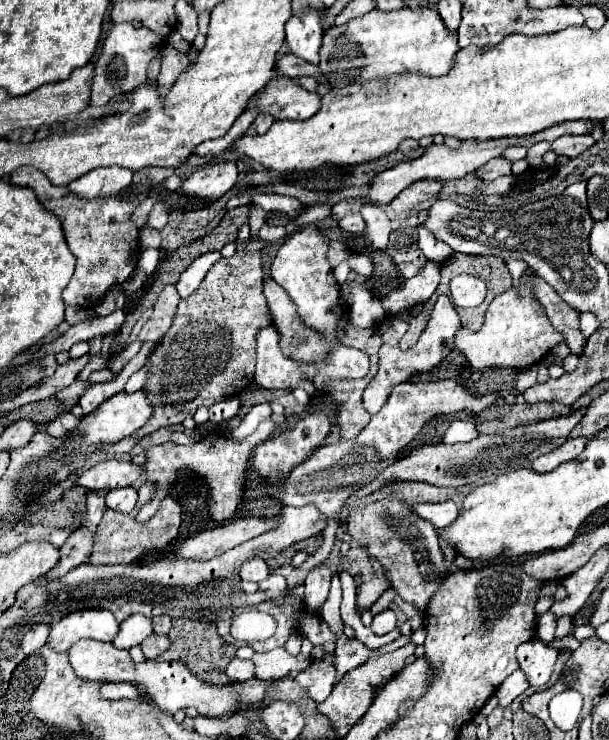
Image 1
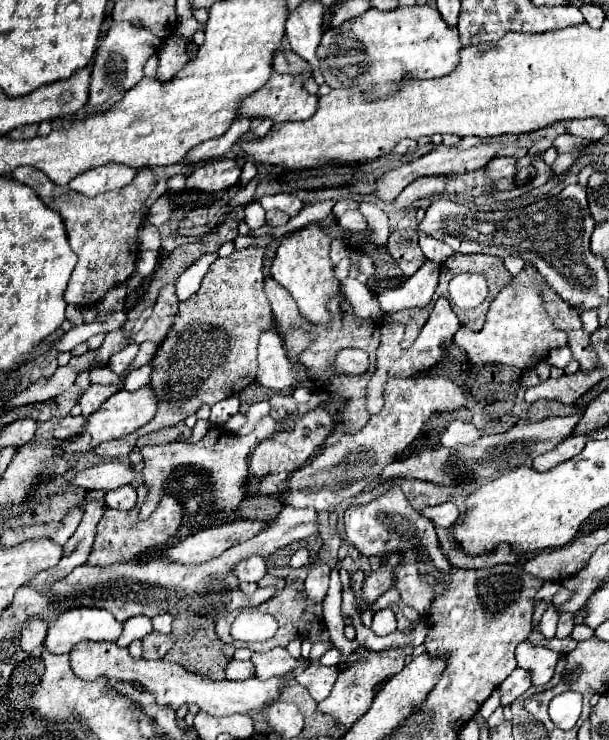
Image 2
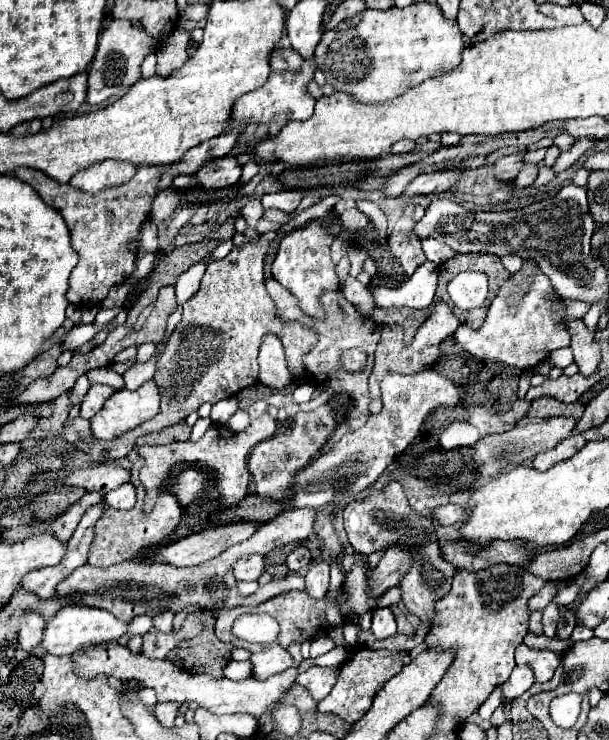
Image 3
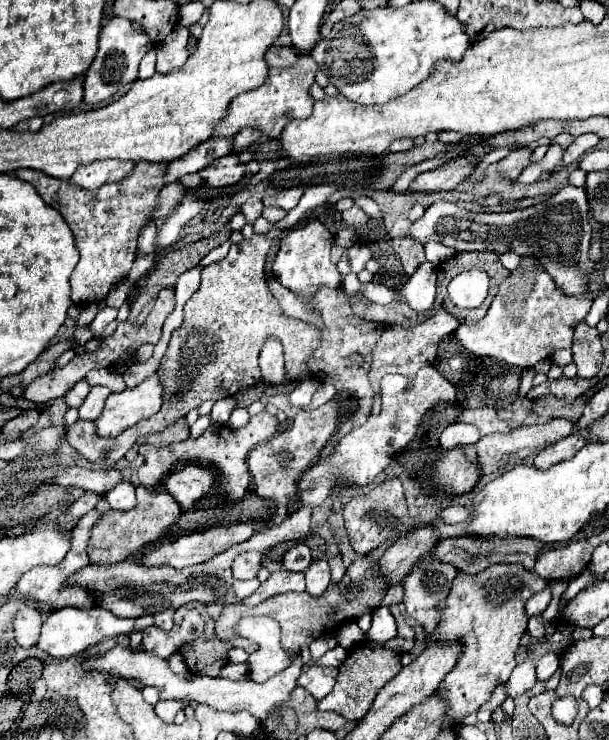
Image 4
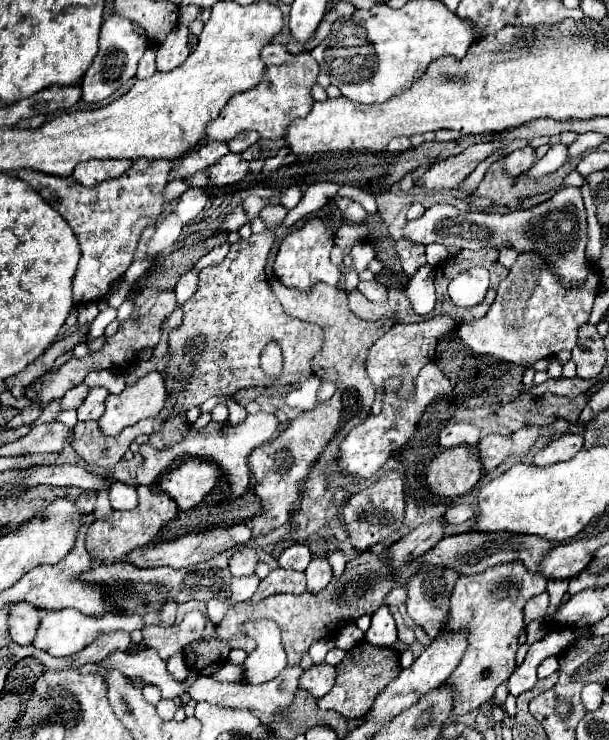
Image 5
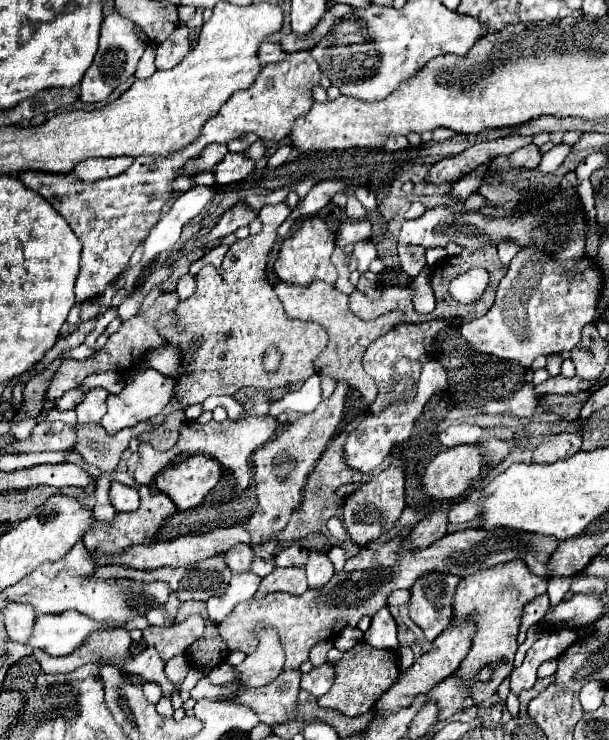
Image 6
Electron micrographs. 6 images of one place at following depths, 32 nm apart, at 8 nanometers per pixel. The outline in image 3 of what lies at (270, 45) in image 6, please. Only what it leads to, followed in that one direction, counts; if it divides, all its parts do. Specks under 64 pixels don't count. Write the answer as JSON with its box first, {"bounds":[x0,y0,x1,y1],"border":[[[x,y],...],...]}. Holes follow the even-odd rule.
{"bounds":[270,48,302,70],"border":[[[274,48],[270,52],[272,70],[296,70],[296,68],[300,68],[300,62],[302,62],[302,56],[292,48],[288,48],[288,50]]]}

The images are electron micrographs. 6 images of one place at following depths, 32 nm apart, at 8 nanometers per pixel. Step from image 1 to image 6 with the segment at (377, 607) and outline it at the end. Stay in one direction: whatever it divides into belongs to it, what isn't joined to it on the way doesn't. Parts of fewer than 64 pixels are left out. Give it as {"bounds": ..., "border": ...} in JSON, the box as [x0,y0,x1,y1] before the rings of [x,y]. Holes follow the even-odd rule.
{"bounds":[388,590,410,606],"border":[[[410,590],[392,592],[392,596],[388,598],[388,604],[392,604],[392,606],[408,606],[410,604]]]}

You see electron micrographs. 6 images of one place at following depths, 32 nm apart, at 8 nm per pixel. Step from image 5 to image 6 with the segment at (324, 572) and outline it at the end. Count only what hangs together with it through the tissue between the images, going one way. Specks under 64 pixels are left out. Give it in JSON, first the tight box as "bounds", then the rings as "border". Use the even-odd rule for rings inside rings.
{"bounds":[306,550,334,588],"border":[[[308,550],[306,576],[310,588],[322,588],[334,576],[334,564],[324,550]]]}

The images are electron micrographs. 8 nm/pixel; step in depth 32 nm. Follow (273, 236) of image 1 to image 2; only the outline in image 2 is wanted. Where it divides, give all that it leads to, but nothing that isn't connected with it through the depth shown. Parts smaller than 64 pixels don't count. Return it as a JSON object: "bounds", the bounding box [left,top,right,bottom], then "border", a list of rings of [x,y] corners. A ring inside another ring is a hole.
{"bounds":[250,199,335,238],"border":[[[333,199],[310,204],[303,207],[297,216],[290,218],[287,224],[280,227],[261,227],[255,231],[250,231],[250,236],[262,237],[270,234],[275,238],[284,237],[289,232],[323,220],[331,214],[334,205],[335,200]]]}

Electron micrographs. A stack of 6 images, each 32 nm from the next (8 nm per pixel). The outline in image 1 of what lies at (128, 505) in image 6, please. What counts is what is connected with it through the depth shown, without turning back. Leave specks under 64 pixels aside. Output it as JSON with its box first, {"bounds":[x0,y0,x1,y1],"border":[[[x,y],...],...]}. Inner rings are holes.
{"bounds":[106,488,136,512],"border":[[[114,488],[106,494],[106,506],[118,512],[130,512],[136,506],[136,488]]]}

